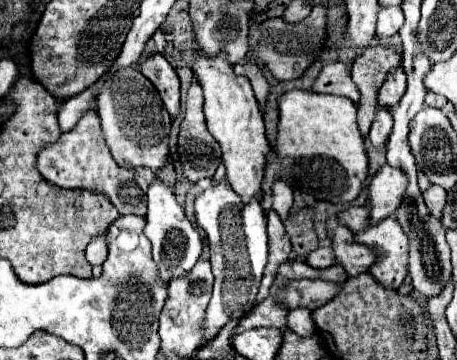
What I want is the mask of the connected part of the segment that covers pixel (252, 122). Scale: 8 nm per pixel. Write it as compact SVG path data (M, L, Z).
M192 42L184 50L184 58L190 62L190 68L194 70L198 82L202 84L204 98L206 98L204 114L206 114L208 130L222 146L222 160L226 166L228 184L242 198L244 204L248 204L248 200L252 198L262 200L262 180L264 180L266 154L270 152L270 144L264 134L262 112L258 108L248 78L236 76L232 66L226 62L222 54L216 58L200 56L200 52L196 50L196 42Z

